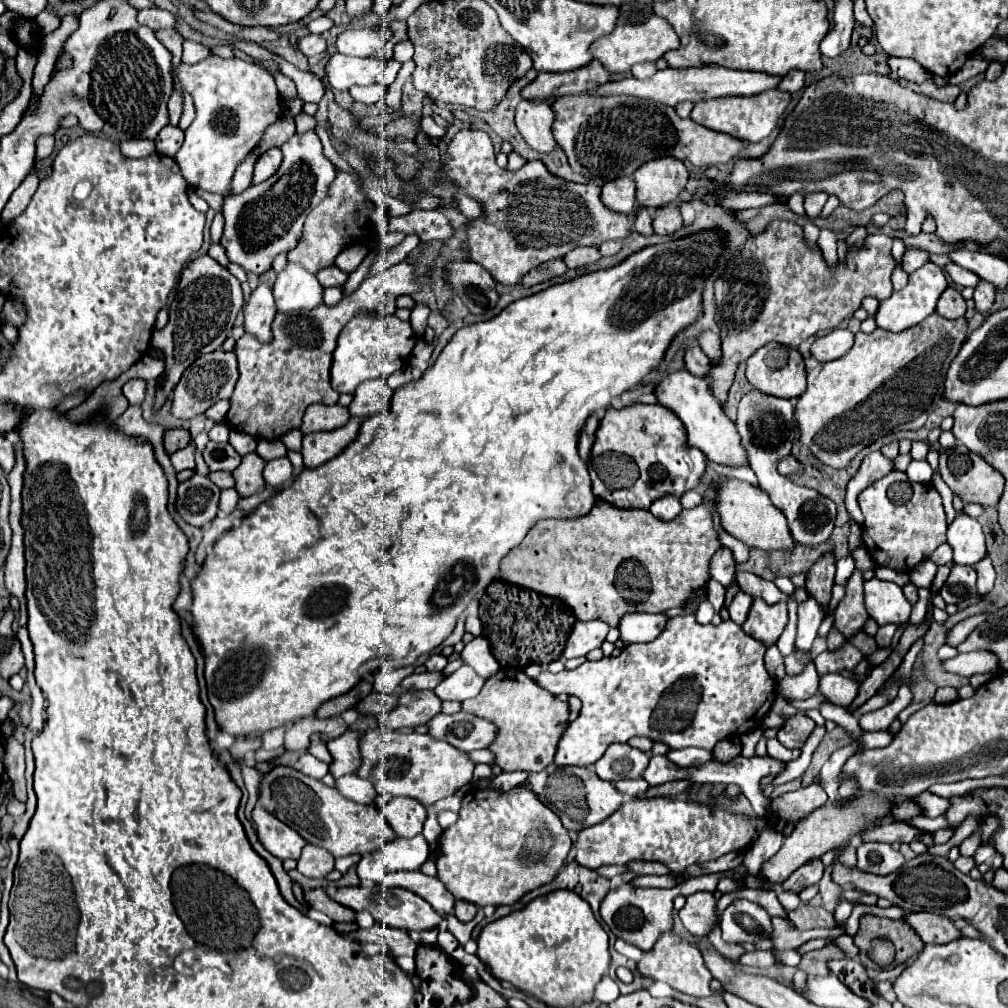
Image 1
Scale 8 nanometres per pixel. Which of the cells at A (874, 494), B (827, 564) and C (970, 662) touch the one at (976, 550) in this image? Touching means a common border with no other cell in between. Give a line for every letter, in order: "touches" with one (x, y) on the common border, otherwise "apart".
A: touches (945, 533)
B: apart
C: apart

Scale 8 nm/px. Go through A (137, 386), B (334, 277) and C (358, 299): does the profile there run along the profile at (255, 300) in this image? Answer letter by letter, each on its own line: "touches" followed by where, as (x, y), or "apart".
A: apart
B: apart
C: touches (271, 332)

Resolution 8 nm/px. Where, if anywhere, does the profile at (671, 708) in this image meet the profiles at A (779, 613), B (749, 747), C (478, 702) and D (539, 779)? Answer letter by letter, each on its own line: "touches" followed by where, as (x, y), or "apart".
A: touches (753, 637)
B: touches (750, 730)
C: touches (558, 740)
D: touches (571, 765)

